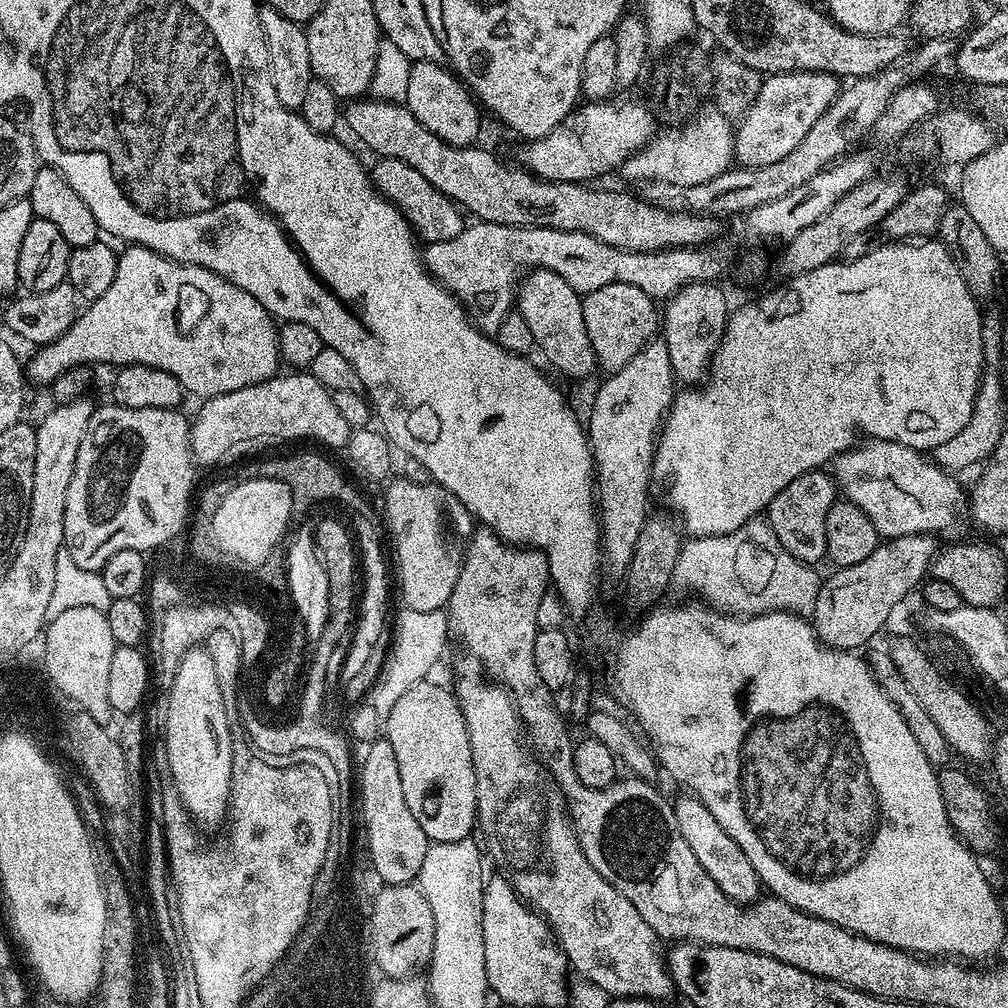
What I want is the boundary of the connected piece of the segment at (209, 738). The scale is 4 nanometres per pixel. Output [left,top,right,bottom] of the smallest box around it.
[162,647,234,828]

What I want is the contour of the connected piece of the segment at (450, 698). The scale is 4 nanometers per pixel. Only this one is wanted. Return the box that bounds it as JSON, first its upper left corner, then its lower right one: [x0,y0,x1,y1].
[386,683,477,844]

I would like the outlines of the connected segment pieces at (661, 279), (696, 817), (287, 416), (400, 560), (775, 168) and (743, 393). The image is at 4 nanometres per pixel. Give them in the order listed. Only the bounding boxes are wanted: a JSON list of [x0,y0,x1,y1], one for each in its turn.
[[423,223,728,334],[674,794,762,906],[190,370,350,465],[382,478,464,611],[638,37,955,218],[651,238,984,537]]

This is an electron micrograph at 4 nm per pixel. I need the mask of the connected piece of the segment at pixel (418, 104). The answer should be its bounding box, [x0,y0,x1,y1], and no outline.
[406,62,481,148]

